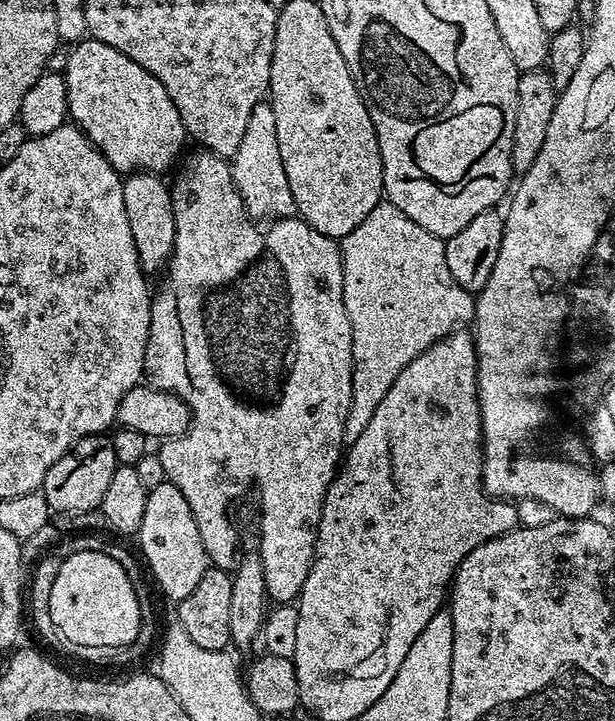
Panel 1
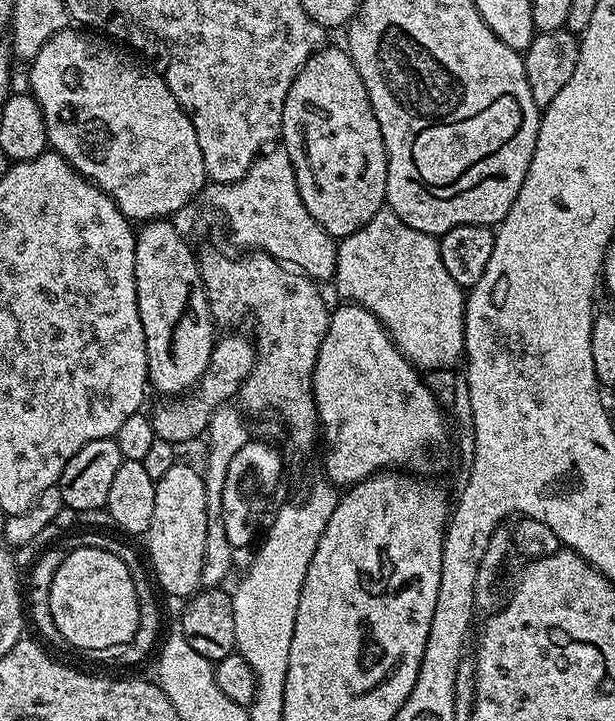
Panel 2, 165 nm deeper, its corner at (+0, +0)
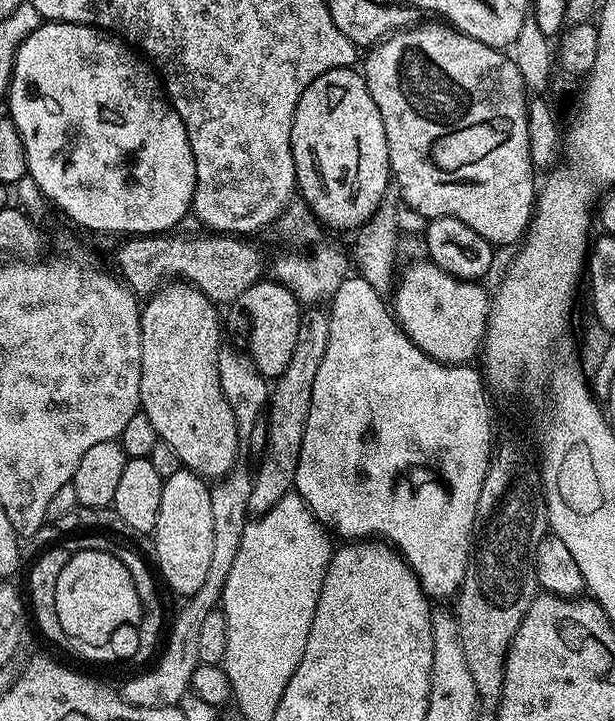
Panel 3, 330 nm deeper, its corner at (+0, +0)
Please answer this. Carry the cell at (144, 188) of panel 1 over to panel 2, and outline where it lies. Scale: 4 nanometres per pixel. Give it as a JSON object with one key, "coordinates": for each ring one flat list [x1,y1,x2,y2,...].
{"coordinates":[[171,219,150,220,139,225,136,232,134,254,134,278,138,314,142,318,142,334,146,334,148,355,148,383,154,389,171,398,199,385,202,374,208,369,212,350,218,343,218,328,208,305,208,291,201,283,200,262,197,253,192,253,184,236,172,225]]}

